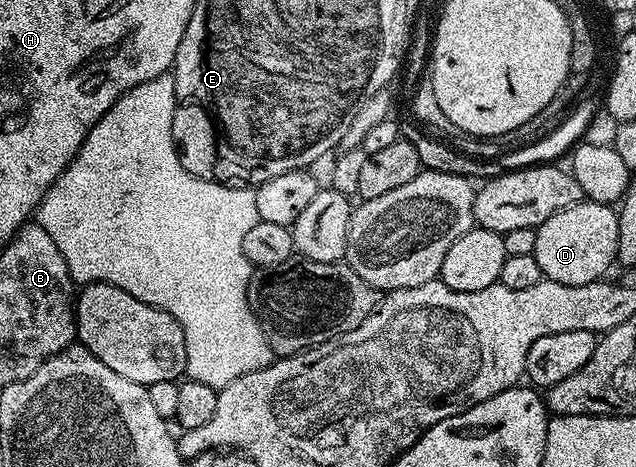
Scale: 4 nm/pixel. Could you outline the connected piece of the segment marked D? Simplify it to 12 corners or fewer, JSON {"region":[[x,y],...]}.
{"region":[[583,202],[536,229],[543,277],[584,286],[618,255],[618,213]]}

